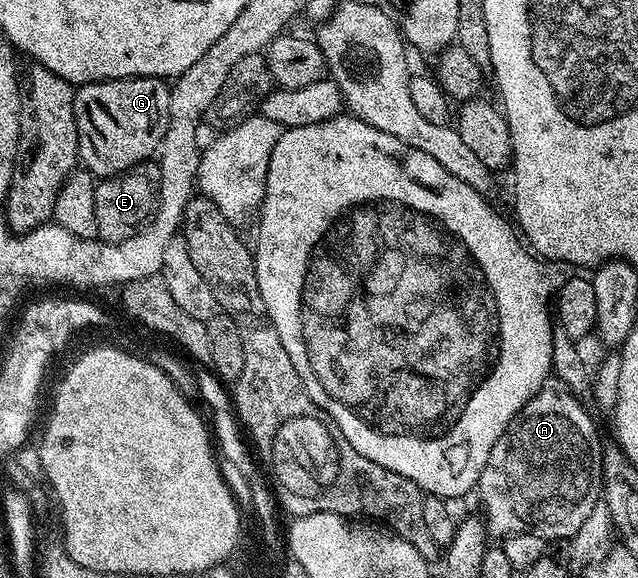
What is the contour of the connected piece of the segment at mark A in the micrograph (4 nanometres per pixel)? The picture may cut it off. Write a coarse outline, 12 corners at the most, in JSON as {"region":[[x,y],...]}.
{"region":[[546,383],[478,482],[489,534],[571,539],[602,497],[585,402]]}

